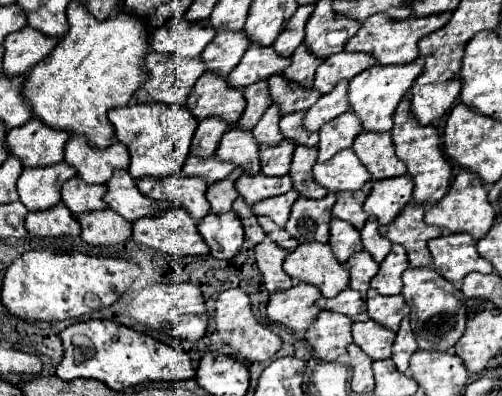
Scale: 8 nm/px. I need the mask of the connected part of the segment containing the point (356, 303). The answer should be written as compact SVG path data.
M342 290L338 296L334 298L320 298L316 302L318 308L322 310L330 310L330 312L340 312L344 316L348 316L352 322L366 322L368 320L368 312L366 312L366 302L362 300L360 292L356 290Z

